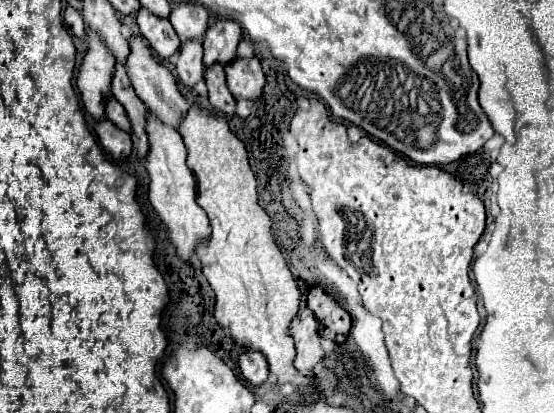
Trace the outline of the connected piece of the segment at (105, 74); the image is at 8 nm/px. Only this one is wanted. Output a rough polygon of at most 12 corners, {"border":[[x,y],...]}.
{"border":[[87,31],[77,87],[97,121],[107,117],[115,57]]}

